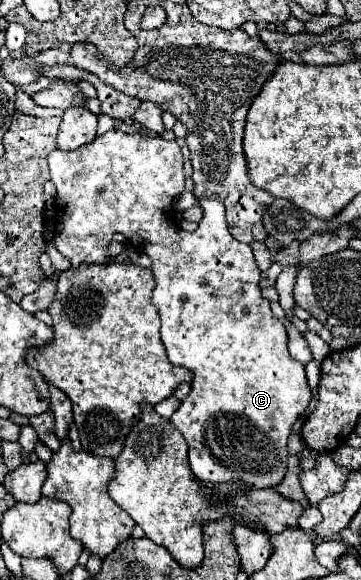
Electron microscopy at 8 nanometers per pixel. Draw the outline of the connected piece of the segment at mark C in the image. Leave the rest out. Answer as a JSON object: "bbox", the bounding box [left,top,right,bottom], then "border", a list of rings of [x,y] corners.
{"bbox":[48,130,312,488],"border":[[[110,130],[110,132],[102,134],[102,136],[98,136],[94,142],[74,150],[74,152],[64,152],[64,150],[50,152],[48,166],[50,166],[52,182],[56,184],[56,192],[58,192],[58,196],[56,196],[58,224],[56,224],[54,242],[56,242],[56,248],[72,262],[72,268],[80,266],[82,262],[86,262],[86,264],[105,263],[110,257],[109,252],[106,252],[106,246],[112,242],[113,234],[116,233],[124,234],[127,241],[135,247],[142,245],[142,252],[148,254],[150,260],[152,260],[152,272],[154,272],[154,278],[156,278],[156,288],[152,292],[152,302],[154,302],[154,306],[160,312],[160,320],[162,320],[160,334],[162,334],[162,342],[166,346],[168,360],[172,364],[178,364],[178,366],[184,366],[184,368],[192,370],[192,374],[194,374],[190,394],[182,400],[180,408],[170,418],[170,422],[182,432],[184,440],[188,442],[188,460],[190,460],[190,468],[192,468],[194,476],[198,480],[204,480],[204,482],[242,480],[242,482],[246,482],[248,486],[254,486],[254,488],[272,488],[272,486],[276,486],[284,478],[286,462],[288,462],[286,440],[290,436],[292,424],[306,410],[306,406],[308,406],[308,402],[312,398],[312,392],[310,392],[308,382],[306,382],[304,364],[300,364],[298,360],[294,360],[288,354],[288,332],[286,332],[284,324],[272,314],[270,302],[266,298],[262,298],[262,290],[258,286],[260,270],[256,266],[252,248],[248,244],[242,244],[242,242],[234,240],[230,236],[230,232],[228,232],[228,224],[226,224],[226,218],[224,218],[224,206],[220,204],[218,226],[214,226],[214,232],[192,232],[190,234],[190,232],[184,232],[184,230],[180,230],[176,226],[176,222],[172,218],[172,202],[184,192],[184,178],[186,176],[184,176],[182,164],[184,164],[184,156],[182,156],[182,150],[180,150],[180,146],[176,142],[164,140],[160,136],[150,138],[150,136],[138,134],[138,132],[126,134],[126,132],[120,132],[120,130]]]}

